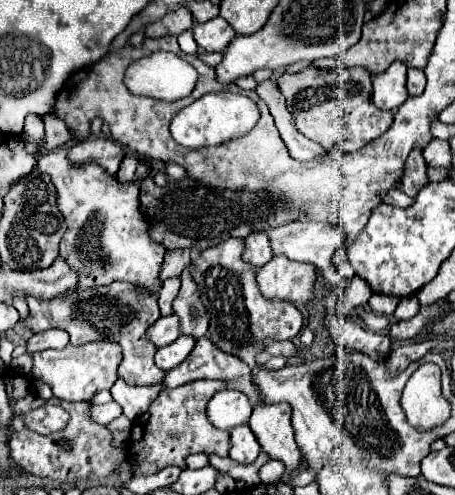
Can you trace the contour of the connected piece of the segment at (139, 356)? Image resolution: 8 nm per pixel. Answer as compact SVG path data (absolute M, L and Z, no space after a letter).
M114 282L110 286L94 288L90 292L68 292L54 300L34 300L30 296L30 318L24 324L32 332L44 332L48 328L62 328L70 334L72 344L86 344L90 340L116 340L124 350L124 360L120 364L120 378L128 384L150 386L158 384L164 378L164 370L154 364L154 346L144 338L146 330L160 318L156 294L146 292L144 288L132 288L126 282Z

